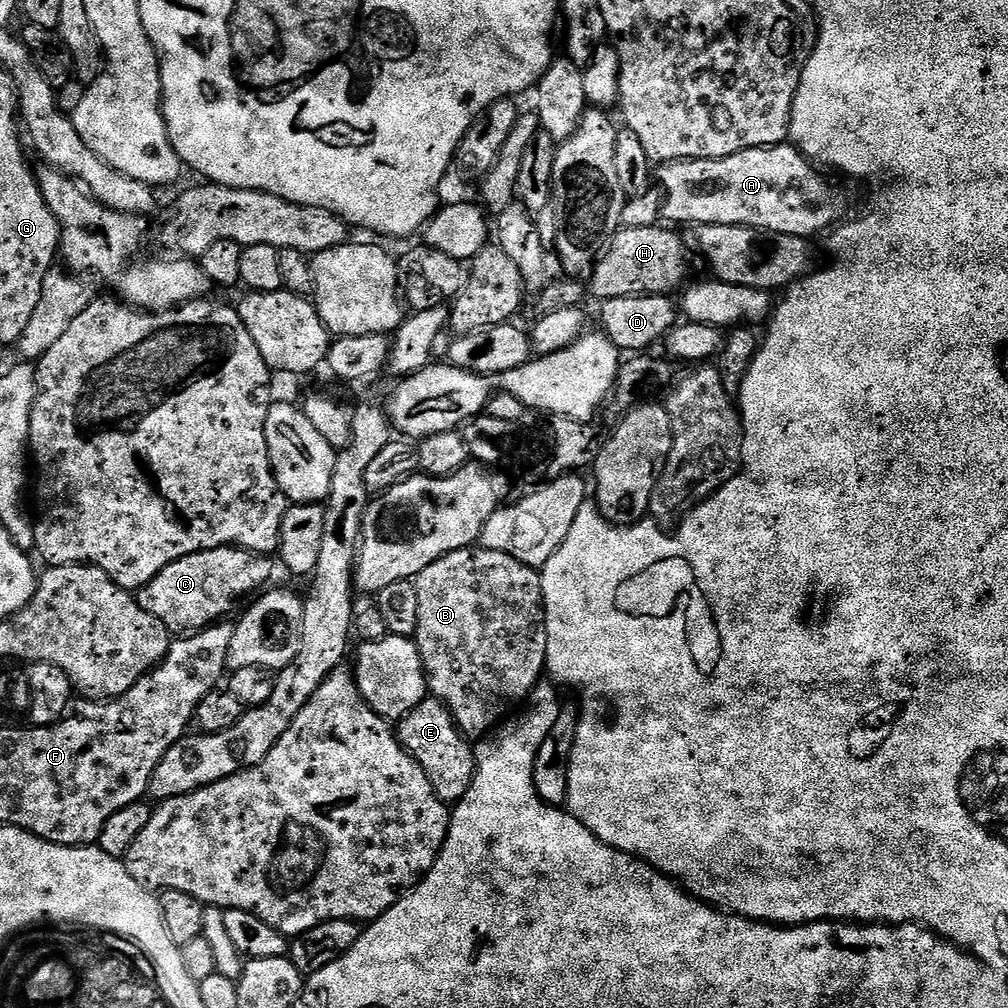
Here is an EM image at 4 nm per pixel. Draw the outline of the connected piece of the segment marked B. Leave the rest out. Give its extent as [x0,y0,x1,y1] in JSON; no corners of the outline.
[414,546,548,737]

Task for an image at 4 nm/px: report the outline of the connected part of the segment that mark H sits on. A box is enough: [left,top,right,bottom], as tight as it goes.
[590,226,688,301]

